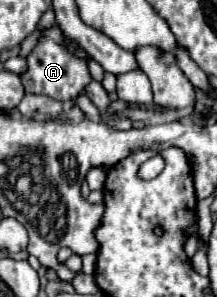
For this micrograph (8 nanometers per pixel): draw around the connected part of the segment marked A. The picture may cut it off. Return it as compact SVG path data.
M53 25L51 29L43 29L41 41L31 51L27 61L29 61L29 69L21 75L21 81L25 85L25 93L49 95L59 101L75 101L75 97L85 91L85 83L89 83L89 79L91 79L87 63L77 59L65 47L65 39L61 39L61 31L57 31L57 25Z

